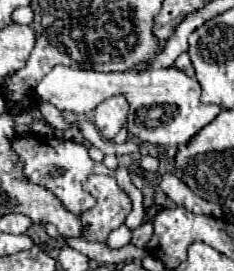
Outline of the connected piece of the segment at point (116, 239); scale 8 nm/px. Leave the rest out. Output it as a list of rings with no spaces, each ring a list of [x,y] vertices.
[[[121,225],[119,229],[115,229],[109,235],[109,239],[107,239],[107,247],[111,247],[111,249],[119,249],[119,247],[125,247],[129,243],[131,243],[131,231],[125,225]]]

